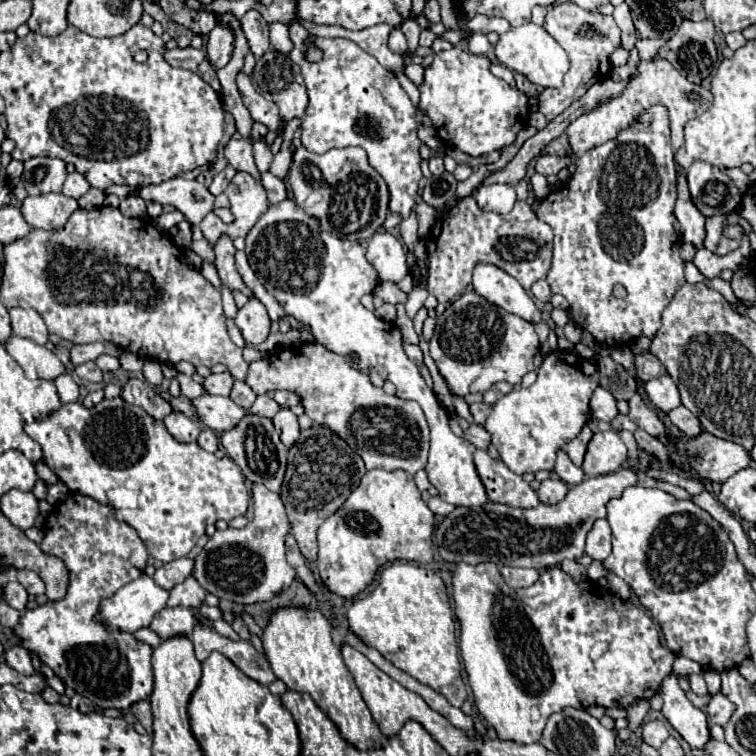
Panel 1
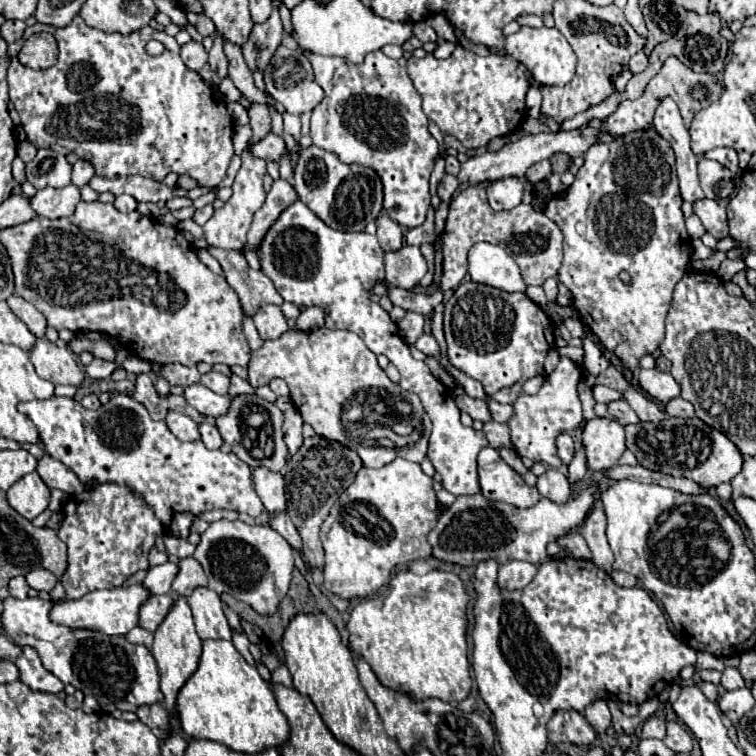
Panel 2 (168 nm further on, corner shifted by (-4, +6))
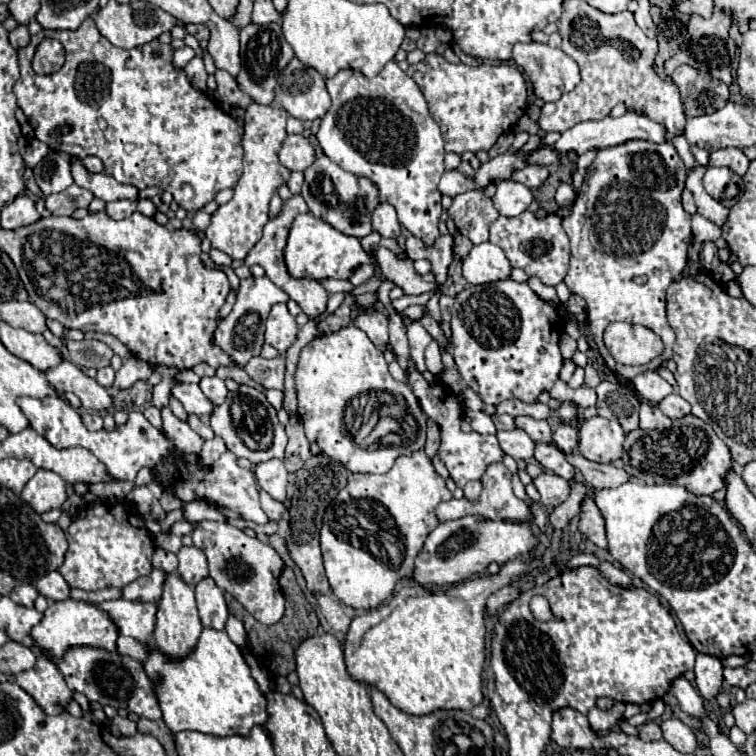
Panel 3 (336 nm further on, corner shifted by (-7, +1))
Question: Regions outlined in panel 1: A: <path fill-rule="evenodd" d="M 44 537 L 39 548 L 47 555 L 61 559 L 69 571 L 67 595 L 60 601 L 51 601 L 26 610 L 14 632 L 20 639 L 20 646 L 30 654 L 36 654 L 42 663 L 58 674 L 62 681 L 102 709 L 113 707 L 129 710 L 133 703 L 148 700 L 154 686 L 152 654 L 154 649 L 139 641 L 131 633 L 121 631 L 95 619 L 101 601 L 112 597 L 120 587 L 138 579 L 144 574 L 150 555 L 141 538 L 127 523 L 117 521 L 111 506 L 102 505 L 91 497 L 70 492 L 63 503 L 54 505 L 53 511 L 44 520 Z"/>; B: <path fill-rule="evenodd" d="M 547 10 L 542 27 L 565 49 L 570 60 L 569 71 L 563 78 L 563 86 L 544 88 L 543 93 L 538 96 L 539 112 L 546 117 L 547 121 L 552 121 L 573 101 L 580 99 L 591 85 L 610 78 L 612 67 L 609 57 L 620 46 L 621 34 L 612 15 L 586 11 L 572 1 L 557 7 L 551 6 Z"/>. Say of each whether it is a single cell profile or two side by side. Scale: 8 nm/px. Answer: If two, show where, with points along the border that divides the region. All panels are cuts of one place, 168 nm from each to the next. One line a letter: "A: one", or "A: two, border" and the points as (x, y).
A: one
B: one

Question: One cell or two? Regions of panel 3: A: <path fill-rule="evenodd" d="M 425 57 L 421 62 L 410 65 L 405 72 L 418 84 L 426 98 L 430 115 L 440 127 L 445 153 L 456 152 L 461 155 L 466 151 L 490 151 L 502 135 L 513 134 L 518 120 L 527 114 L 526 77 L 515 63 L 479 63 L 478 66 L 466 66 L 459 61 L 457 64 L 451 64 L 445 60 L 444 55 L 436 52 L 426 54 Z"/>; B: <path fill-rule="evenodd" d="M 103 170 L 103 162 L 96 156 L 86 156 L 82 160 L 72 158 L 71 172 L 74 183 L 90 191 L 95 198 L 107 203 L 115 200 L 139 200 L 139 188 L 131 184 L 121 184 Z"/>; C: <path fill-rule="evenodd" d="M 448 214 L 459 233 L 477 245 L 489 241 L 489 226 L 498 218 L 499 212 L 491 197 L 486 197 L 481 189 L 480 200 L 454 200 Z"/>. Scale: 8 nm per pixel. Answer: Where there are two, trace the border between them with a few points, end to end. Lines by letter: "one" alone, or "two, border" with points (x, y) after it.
A: one
B: two, border (81, 160), (80, 162), (92, 173), (102, 172)
C: one

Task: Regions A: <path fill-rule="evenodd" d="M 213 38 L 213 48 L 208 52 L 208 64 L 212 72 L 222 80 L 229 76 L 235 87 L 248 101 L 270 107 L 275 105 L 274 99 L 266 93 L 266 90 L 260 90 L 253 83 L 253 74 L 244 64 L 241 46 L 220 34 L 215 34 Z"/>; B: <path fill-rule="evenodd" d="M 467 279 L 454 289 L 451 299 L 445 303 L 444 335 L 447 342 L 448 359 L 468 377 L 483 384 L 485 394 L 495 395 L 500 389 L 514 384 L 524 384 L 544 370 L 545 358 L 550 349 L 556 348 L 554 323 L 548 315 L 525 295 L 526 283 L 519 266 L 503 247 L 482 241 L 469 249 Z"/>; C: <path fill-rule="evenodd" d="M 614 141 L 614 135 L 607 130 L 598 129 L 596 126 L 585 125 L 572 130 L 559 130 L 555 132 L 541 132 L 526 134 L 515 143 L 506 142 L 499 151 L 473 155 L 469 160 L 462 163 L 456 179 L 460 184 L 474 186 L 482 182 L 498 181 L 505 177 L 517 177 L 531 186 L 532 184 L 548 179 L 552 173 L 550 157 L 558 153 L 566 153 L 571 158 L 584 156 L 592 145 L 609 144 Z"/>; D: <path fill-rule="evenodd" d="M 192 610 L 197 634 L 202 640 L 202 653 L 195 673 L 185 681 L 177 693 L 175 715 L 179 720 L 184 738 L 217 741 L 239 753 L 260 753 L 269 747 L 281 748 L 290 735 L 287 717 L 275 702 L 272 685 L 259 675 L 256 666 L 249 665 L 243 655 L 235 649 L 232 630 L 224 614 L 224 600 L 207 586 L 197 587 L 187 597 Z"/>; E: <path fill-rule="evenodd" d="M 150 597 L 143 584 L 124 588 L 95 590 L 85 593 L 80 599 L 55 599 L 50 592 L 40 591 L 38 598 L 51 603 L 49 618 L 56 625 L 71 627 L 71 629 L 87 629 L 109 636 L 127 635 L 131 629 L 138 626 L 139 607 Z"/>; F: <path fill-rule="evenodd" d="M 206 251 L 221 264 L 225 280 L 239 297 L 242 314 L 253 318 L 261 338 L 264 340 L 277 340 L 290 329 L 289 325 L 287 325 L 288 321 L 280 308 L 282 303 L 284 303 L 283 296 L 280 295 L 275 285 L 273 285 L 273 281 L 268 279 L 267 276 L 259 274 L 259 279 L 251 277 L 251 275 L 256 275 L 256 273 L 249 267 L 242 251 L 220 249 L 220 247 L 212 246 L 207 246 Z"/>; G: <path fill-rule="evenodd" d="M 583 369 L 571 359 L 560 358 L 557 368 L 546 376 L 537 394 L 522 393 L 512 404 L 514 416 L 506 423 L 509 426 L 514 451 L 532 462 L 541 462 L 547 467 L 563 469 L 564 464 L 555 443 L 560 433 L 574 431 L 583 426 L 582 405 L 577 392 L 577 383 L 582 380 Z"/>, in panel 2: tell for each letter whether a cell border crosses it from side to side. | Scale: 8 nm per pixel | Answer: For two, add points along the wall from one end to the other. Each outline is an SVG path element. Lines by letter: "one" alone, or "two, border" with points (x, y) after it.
A: two, border (222, 36), (222, 51), (227, 59), (228, 75)
B: two, border (467, 279), (490, 284), (508, 292), (517, 290), (524, 292)
C: two, border (549, 160), (545, 158), (535, 162), (524, 173), (524, 179)
D: two, border (202, 640), (204, 638), (231, 640)
E: one
F: two, border (279, 306), (271, 303), (263, 304), (254, 313), (253, 317)
G: one

